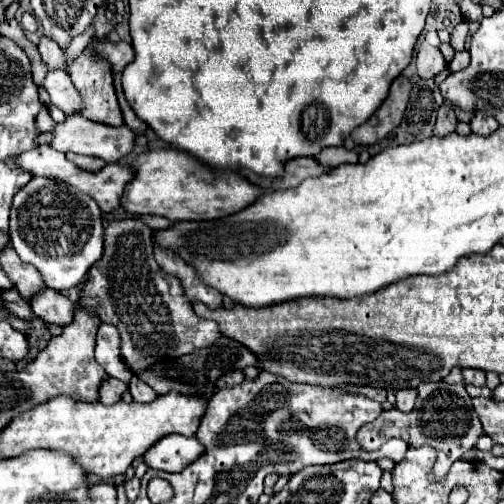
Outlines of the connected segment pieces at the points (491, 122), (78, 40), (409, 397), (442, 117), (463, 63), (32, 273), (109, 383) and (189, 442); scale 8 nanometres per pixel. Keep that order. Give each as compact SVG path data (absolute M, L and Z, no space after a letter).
M475 111L469 125L471 125L471 131L477 135L491 135L499 127L499 123L487 111Z
M83 33L83 35L75 37L75 39L73 39L73 43L65 49L65 59L75 59L75 57L85 49L85 45L89 43L89 39L91 39L91 35L87 35L87 33Z
M399 389L399 391L397 391L397 405L395 405L395 407L397 407L399 411L407 413L407 411L413 409L415 399L417 399L417 389Z
M449 103L441 105L439 111L437 111L437 123L435 123L435 135L437 137L445 137L449 133L455 131L455 125L457 125L457 119L455 119L455 113L453 113L453 107Z
M461 51L461 53L457 53L455 59L449 63L449 71L455 73L455 71L461 71L461 69L465 69L465 67L469 67L469 53L467 53L467 51Z
M11 245L1 251L1 265L3 265L5 273L9 275L9 279L15 285L15 289L19 291L19 295L25 301L33 299L33 295L37 291L43 291L45 289L45 281L41 279L41 273L33 265L23 263L19 259L19 255L13 251Z
M105 379L105 383L101 383L101 395L99 395L99 401L103 405L113 405L121 399L121 395L127 391L127 385L119 379Z
M169 435L149 447L149 451L143 455L143 461L151 469L165 469L177 473L189 463L193 463L199 455L203 455L203 451L205 447L195 437Z

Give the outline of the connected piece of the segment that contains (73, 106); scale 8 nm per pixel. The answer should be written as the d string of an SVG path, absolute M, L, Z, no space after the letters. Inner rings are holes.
M65 69L49 71L47 79L45 79L45 89L51 97L51 103L55 107L59 107L67 117L77 115L81 111L81 107L83 107L81 97L77 95L77 91L75 91Z

